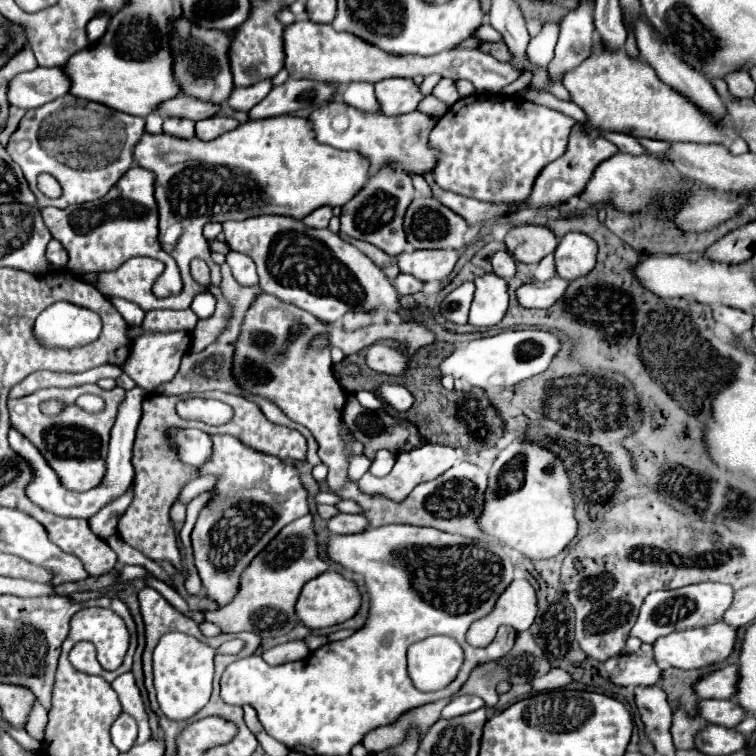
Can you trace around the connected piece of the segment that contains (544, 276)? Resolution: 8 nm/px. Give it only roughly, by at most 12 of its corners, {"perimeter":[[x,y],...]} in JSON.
{"perimeter":[[549,255],[534,268],[536,280],[556,274],[555,258]]}

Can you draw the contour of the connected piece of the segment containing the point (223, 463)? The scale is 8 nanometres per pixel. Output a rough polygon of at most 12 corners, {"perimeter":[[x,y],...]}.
{"perimeter":[[230,434],[196,468],[216,484],[194,564],[228,604],[240,572],[308,514],[296,468]]}

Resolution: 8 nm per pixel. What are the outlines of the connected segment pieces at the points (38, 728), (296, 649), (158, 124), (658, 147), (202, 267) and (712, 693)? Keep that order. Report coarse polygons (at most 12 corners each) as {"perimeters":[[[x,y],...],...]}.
{"perimeters":[[[34,700],[28,716],[26,732],[42,736],[46,726],[46,710],[40,700]],[[292,640],[266,650],[268,664],[306,658],[310,648],[304,640]],[[152,112],[146,120],[148,134],[162,132],[160,114]],[[640,140],[650,154],[664,154],[670,150],[670,142],[664,140]],[[204,260],[192,262],[192,276],[200,284],[210,282],[210,270]],[[724,666],[698,678],[698,698],[732,698],[736,666]]]}

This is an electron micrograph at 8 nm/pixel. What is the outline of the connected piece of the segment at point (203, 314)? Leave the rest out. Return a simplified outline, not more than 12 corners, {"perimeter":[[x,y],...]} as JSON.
{"perimeter":[[198,294],[190,308],[200,320],[212,316],[216,298]]}

